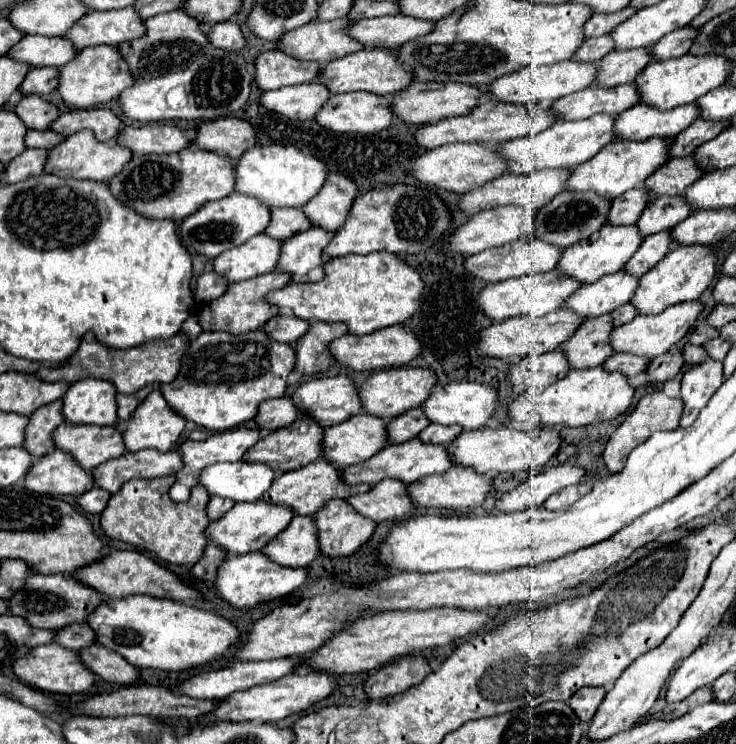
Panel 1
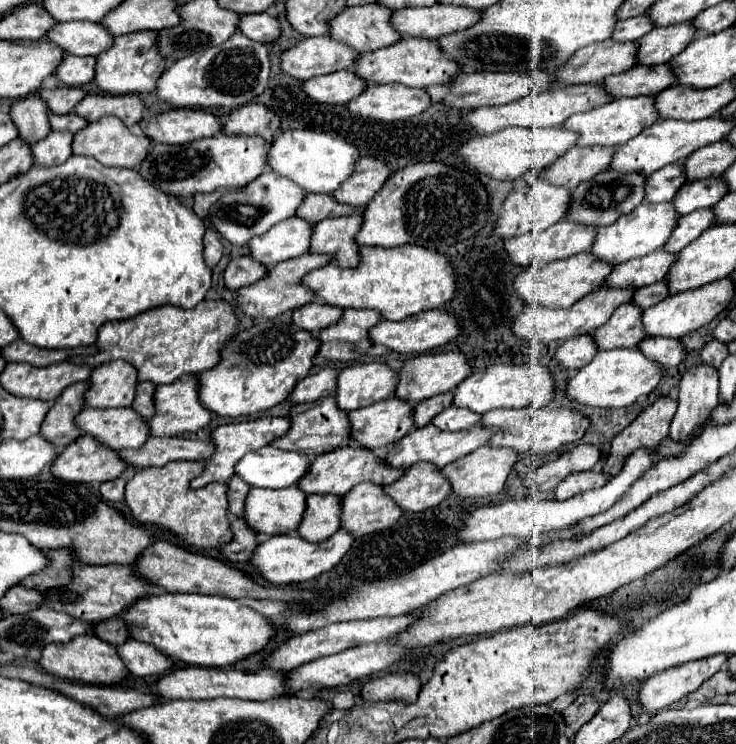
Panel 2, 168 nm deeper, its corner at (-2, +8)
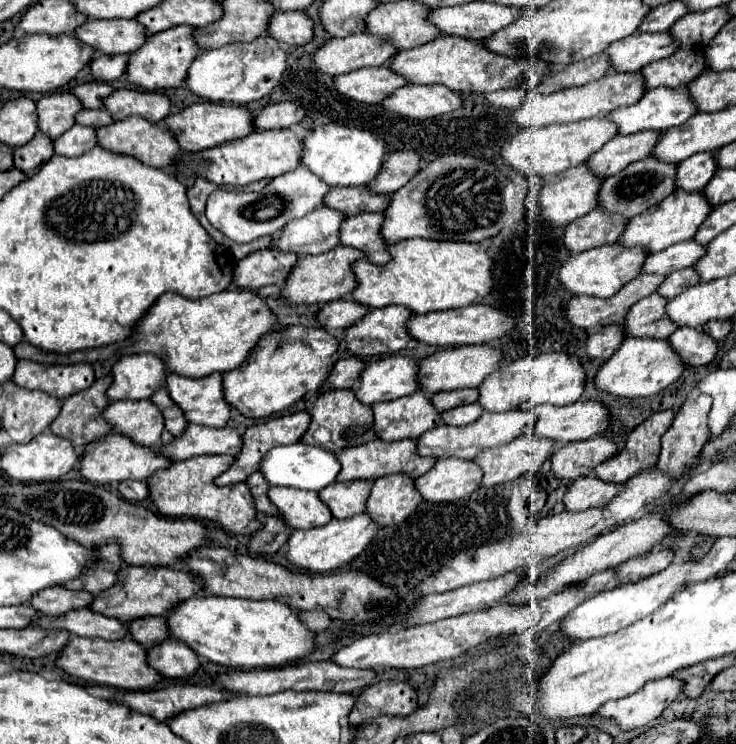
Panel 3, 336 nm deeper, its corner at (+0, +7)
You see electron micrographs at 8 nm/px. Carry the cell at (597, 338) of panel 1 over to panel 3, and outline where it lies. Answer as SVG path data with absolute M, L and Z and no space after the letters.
M651 294L633 304L621 324L625 336L655 340L671 336L671 332L675 332L677 328L673 328L673 322L669 322L669 318L665 316L665 304L667 300L659 294Z

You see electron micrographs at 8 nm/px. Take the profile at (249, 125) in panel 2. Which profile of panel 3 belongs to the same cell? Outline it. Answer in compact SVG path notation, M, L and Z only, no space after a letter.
M279 102L279 104L267 104L255 118L253 126L257 130L281 130L291 128L293 124L301 122L305 116L305 110L299 108L293 102Z

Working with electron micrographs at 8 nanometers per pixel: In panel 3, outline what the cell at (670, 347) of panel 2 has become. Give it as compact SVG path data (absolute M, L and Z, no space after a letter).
M679 328L667 340L671 348L681 356L685 366L709 364L717 352L715 340L695 328Z

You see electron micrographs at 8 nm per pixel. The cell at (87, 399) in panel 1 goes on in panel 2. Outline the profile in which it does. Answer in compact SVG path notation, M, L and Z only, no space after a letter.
M123 359L99 365L91 373L91 389L85 393L89 407L129 407L135 399L137 369Z

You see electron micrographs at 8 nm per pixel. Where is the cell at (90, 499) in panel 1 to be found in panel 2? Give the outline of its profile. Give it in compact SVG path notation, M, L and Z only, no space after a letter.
M127 471L127 473L123 473L121 477L103 483L101 489L99 489L101 495L103 495L107 501L111 501L111 503L115 503L115 501L123 501L123 493L125 493L125 485L127 485L129 477L131 477L131 473Z

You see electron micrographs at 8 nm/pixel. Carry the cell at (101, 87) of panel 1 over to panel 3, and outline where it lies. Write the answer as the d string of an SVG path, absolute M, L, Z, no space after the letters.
M177 26L177 28L169 28L169 30L147 36L145 44L129 54L123 80L145 92L161 92L161 90L169 90L169 88L179 88L185 80L185 72L187 72L189 64L199 54L199 48L193 42L191 32L193 32L193 28Z

